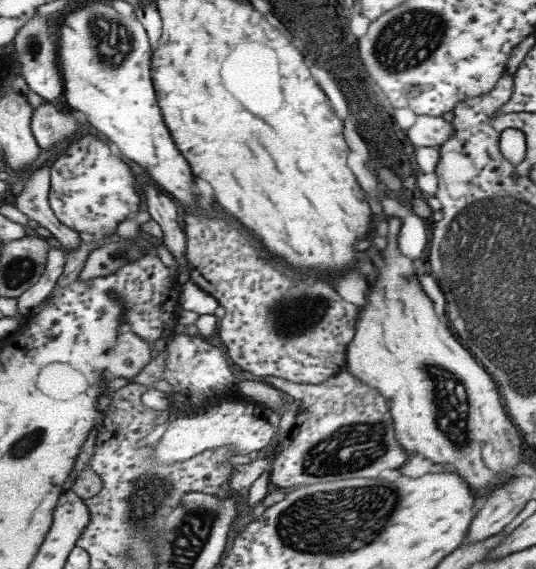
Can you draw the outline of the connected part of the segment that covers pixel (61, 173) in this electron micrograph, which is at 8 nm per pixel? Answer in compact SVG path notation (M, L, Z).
M92 134L77 135L76 139L68 144L66 152L51 166L51 208L60 222L78 232L88 232L95 238L107 241L114 239L118 224L135 217L140 212L140 202L142 202L142 196L140 196L136 174L132 172L132 168L126 162L122 162L108 144L104 144L102 140L96 140L96 136Z

